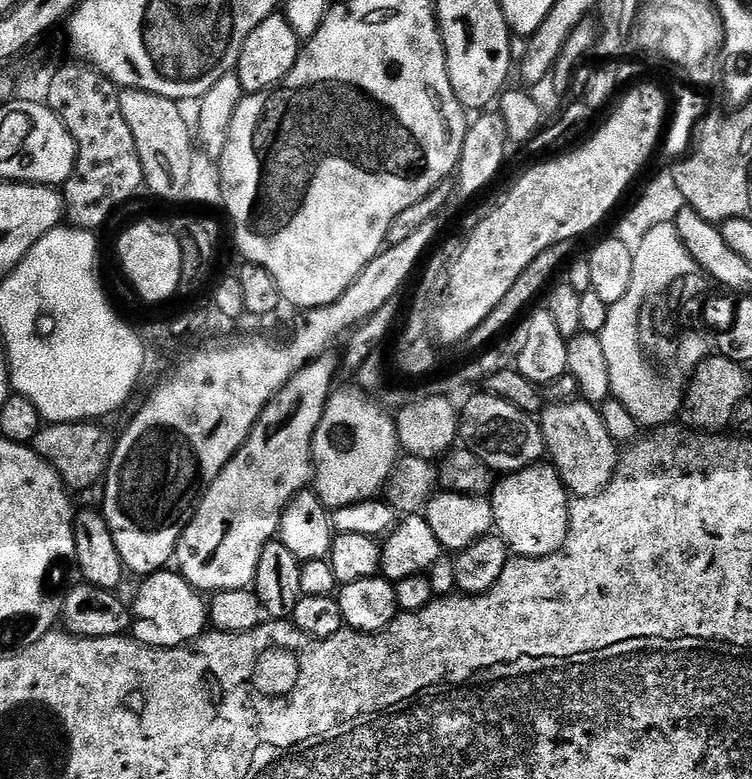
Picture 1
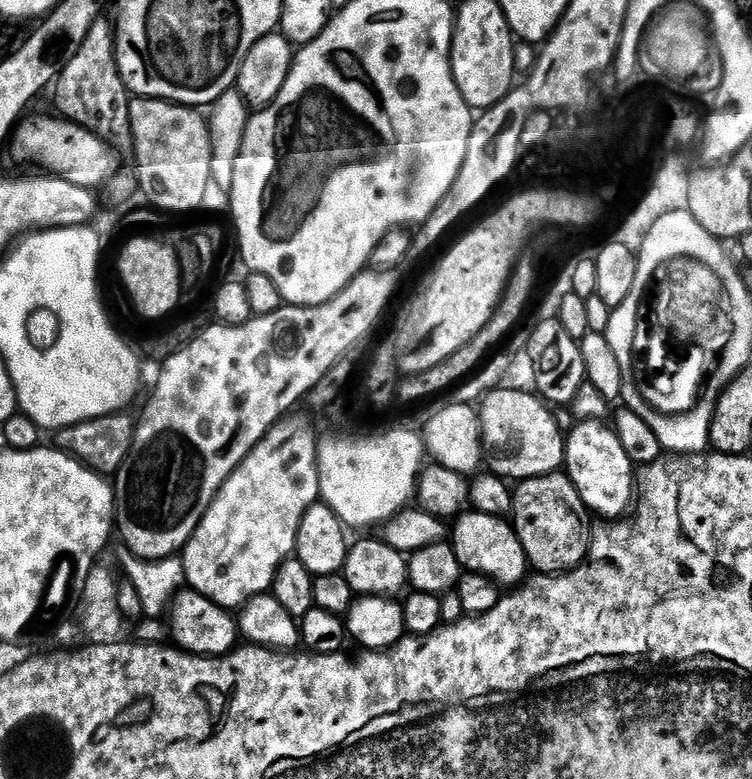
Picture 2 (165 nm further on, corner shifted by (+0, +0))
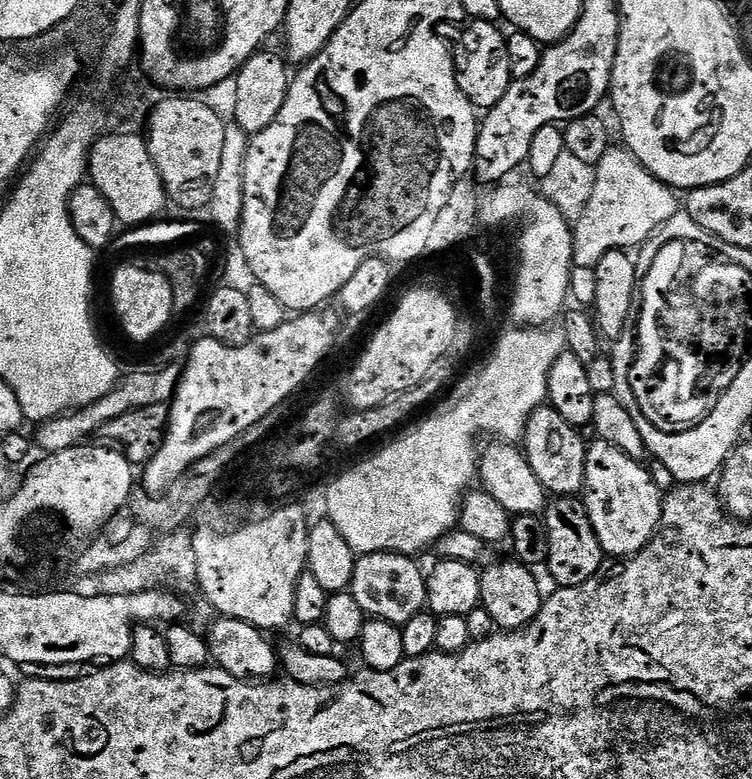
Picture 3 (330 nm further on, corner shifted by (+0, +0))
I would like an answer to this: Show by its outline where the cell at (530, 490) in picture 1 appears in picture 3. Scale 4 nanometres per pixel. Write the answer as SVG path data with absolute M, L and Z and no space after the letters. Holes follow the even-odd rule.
M558 496L549 499L542 513L542 519L549 538L546 570L552 575L553 585L573 588L582 586L582 582L590 582L590 578L601 575L606 557L594 534L588 511L584 509L583 499L576 496Z

